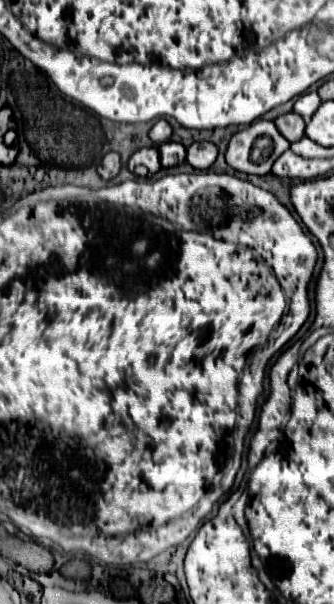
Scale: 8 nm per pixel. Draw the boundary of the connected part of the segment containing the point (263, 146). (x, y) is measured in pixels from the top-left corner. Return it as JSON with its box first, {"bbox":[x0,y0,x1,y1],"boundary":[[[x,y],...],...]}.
{"bbox":[226,120,290,176],"boundary":[[[256,120],[230,138],[226,162],[238,172],[264,176],[270,172],[278,156],[288,148],[290,142],[278,132],[274,122]]]}

